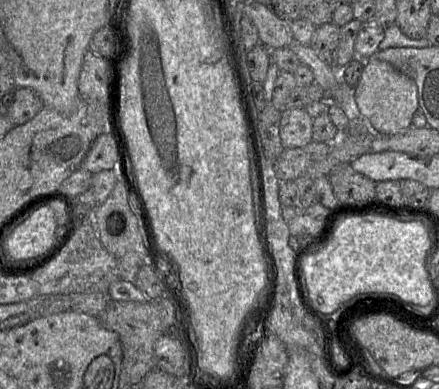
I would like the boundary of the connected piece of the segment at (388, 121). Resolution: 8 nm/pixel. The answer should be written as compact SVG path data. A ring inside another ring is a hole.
M371 57L362 59L364 69L358 84L353 88L354 108L376 133L395 135L408 130L419 110L418 88L415 81L397 70L389 62Z

